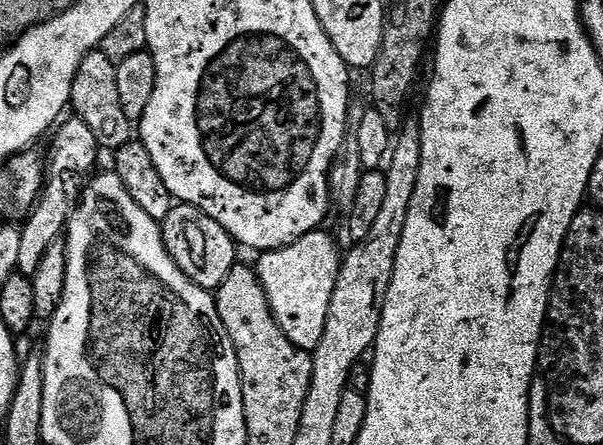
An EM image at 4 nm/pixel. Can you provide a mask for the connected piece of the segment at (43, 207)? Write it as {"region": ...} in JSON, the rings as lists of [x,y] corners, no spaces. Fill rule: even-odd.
{"region":[[[74,116],[64,117],[58,123],[54,134],[55,139],[51,142],[51,159],[48,157],[45,162],[43,193],[40,194],[35,209],[27,215],[21,226],[17,271],[28,276],[37,272],[41,260],[45,257],[45,251],[51,247],[53,240],[64,237],[67,222],[71,218],[71,211],[75,209],[77,199],[80,197],[89,175],[96,169],[96,167],[94,168],[95,161],[101,157],[97,136],[93,136],[93,132],[89,129],[89,124],[85,124],[85,120]]]}

